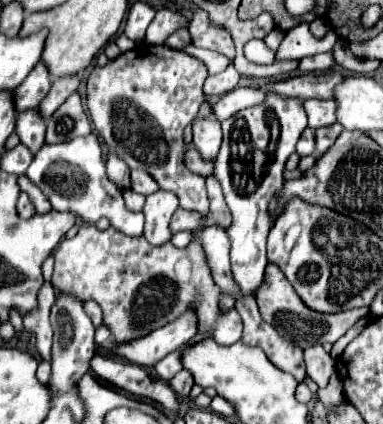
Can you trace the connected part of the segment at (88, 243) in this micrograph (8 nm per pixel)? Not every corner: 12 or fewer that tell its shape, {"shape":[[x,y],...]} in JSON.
{"shape":[[84,224],[58,244],[52,286],[98,302],[114,344],[186,312],[242,338],[194,240],[156,248]]}

